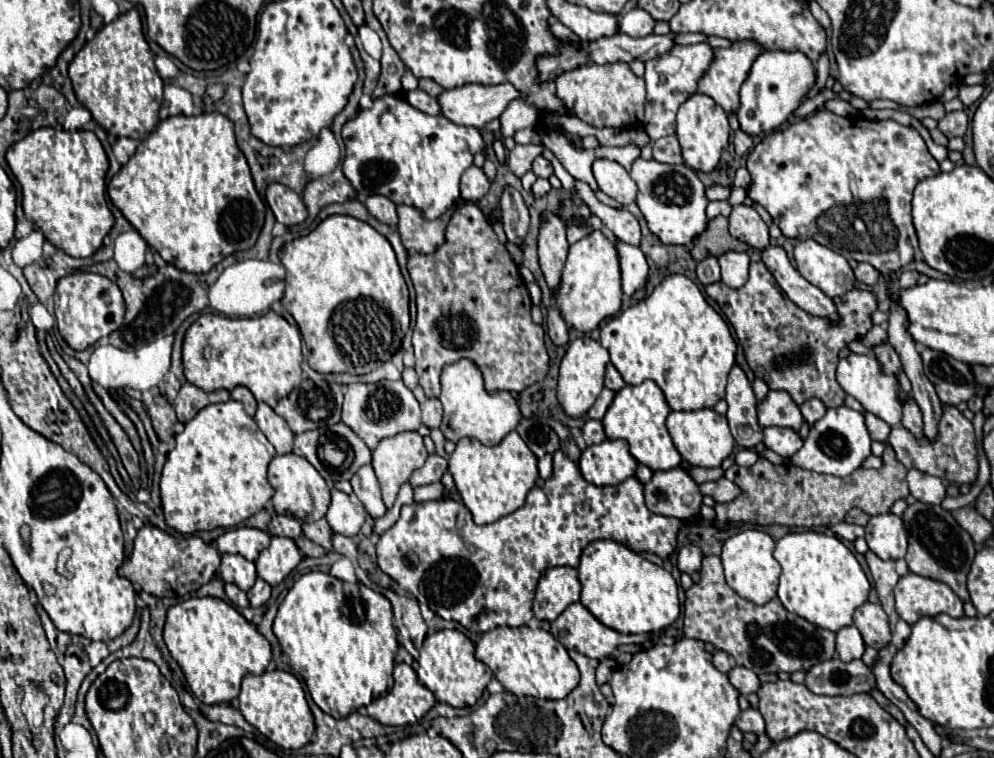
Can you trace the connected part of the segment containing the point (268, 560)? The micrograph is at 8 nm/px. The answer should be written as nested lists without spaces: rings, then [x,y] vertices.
[[[273,536],[269,548],[265,548],[255,562],[257,574],[271,586],[277,586],[301,562],[301,558],[303,556],[293,538]]]

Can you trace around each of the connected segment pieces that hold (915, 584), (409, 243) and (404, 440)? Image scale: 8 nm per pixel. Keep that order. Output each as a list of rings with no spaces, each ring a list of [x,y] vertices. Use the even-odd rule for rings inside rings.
[[[911,572],[895,586],[895,606],[907,624],[915,624],[921,616],[937,616],[941,612],[953,618],[965,616],[963,602],[947,584]]]
[[[405,204],[397,206],[397,214],[399,214],[399,234],[403,240],[403,246],[407,250],[431,254],[445,242],[445,228],[451,220],[453,208],[449,208],[437,220],[425,220],[419,208],[405,206]]]
[[[399,432],[391,438],[383,438],[377,448],[373,450],[373,470],[375,470],[375,476],[379,480],[379,486],[381,486],[381,492],[383,492],[383,500],[385,500],[385,506],[391,508],[391,504],[395,502],[397,498],[397,492],[399,492],[399,486],[407,482],[407,478],[411,476],[411,472],[415,468],[421,468],[423,462],[427,460],[427,450],[425,450],[425,444],[423,444],[423,438],[419,432]]]

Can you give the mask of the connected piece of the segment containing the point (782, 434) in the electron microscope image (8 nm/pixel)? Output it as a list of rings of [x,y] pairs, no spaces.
[[[769,426],[769,428],[763,430],[763,436],[765,436],[763,444],[783,458],[791,458],[803,446],[799,434],[795,434],[793,430],[783,430],[783,428],[777,428],[777,426]]]

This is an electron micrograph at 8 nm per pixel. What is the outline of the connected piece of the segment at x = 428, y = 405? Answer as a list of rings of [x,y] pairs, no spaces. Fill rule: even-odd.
[[[431,398],[423,404],[423,424],[425,426],[437,428],[441,424],[441,416],[443,416],[443,406],[439,398]]]

